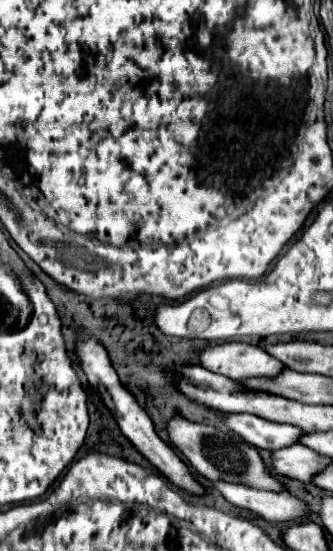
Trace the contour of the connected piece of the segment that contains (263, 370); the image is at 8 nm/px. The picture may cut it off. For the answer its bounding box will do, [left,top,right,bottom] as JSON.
[200,342,284,380]

